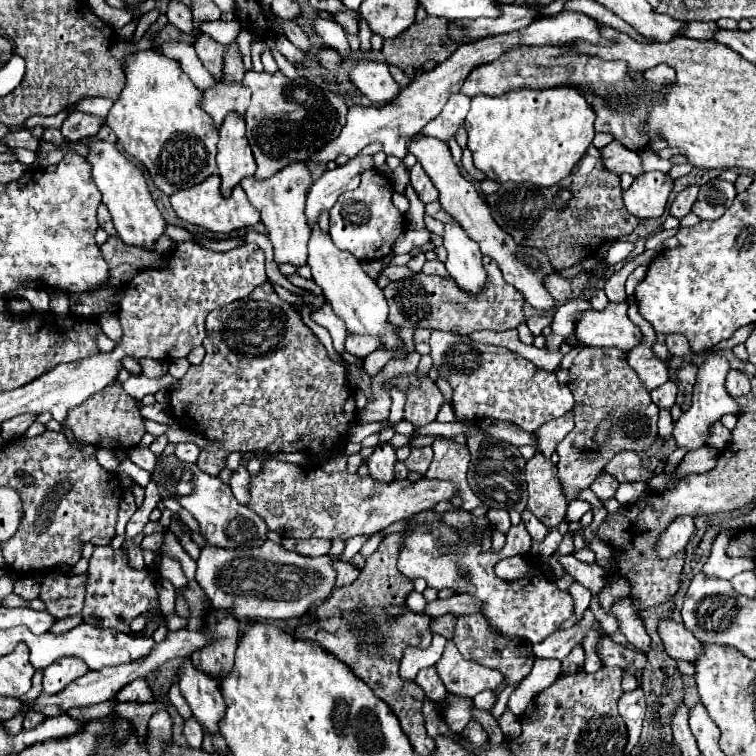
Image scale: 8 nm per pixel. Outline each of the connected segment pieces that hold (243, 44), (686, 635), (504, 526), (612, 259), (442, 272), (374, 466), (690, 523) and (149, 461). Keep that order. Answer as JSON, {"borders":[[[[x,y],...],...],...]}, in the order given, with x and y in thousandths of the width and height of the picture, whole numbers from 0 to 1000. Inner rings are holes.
{"borders":[[[[320,38],[317,41],[317,49],[315,49],[315,60],[317,60],[320,75],[323,75],[325,91],[333,91],[333,81],[331,81],[331,52],[333,52],[333,44],[328,44],[325,38]]],[[[876,819],[870,832],[873,832],[873,843],[878,848],[878,858],[889,872],[921,877],[921,872],[926,869],[926,861],[931,861],[931,856],[902,824]]],[[[648,673],[648,676],[646,676],[646,687],[648,687],[648,692],[653,694],[653,700],[659,700],[659,702],[664,702],[664,705],[669,705],[669,702],[675,700],[675,684],[672,684],[669,676]]],[[[815,319],[815,321],[807,327],[804,337],[802,337],[802,351],[810,353],[810,351],[815,351],[815,348],[820,348],[820,345],[833,343],[833,340],[836,340],[836,332],[839,332],[839,321],[833,321],[833,319]]],[[[563,345],[563,351],[561,351],[561,356],[558,356],[561,361],[566,361],[566,364],[582,364],[582,366],[593,366],[593,358],[590,358],[590,353],[587,353],[587,348],[585,345]]],[[[500,589],[495,602],[487,607],[487,620],[489,620],[489,631],[516,639],[521,636],[521,612],[524,612],[524,597],[519,594],[519,589]]],[[[902,681],[894,684],[889,689],[889,694],[876,705],[868,729],[873,737],[884,737],[892,734],[897,729],[902,729],[907,724],[907,718],[913,716],[913,708],[918,702],[918,684],[915,681]]],[[[180,590],[172,597],[172,608],[196,624],[201,624],[209,606],[194,591]]]]}

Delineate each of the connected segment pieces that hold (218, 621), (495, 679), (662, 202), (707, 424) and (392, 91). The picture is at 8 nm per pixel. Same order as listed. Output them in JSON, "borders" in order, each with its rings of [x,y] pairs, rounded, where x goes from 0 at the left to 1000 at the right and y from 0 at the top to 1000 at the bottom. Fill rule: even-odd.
{"borders":[[[[280,808],[270,837],[283,843],[283,848],[254,864],[251,872],[257,882],[291,901],[302,888],[307,888],[315,835],[317,824],[310,819],[307,808]]],[[[598,848],[590,851],[587,866],[577,877],[577,885],[594,917],[622,923],[640,913],[656,911],[667,901],[661,888],[616,874]]],[[[873,226],[852,229],[825,253],[825,271],[844,290],[870,290],[881,276],[889,247],[892,237],[886,231]]],[[[937,470],[937,475],[929,478],[926,488],[923,488],[923,499],[921,499],[921,507],[918,507],[918,520],[915,520],[915,538],[892,560],[892,581],[894,581],[894,589],[902,591],[902,594],[910,594],[910,597],[918,597],[918,594],[926,594],[931,591],[931,581],[937,578],[937,567],[942,565],[944,557],[950,557],[955,549],[960,546],[974,546],[979,544],[981,538],[974,533],[974,528],[968,528],[958,512],[958,504],[960,504],[960,493],[963,493],[966,483],[960,478],[960,472],[955,470]]],[[[489,81],[468,83],[463,104],[495,136],[513,136],[529,123],[529,112],[519,104],[508,83],[489,83]]]]}

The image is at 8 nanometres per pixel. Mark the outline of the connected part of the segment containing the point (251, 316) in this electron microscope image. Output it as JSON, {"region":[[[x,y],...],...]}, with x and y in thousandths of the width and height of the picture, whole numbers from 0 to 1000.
{"region":[[[357,372],[339,380],[328,396],[283,409],[272,422],[272,440],[270,478],[251,485],[235,509],[225,515],[228,554],[272,581],[270,599],[259,610],[270,626],[288,631],[307,597],[405,597],[421,604],[452,599],[458,591],[455,578],[474,557],[471,522],[458,509],[458,485],[434,470],[421,446],[399,427],[397,414],[365,390]]]}

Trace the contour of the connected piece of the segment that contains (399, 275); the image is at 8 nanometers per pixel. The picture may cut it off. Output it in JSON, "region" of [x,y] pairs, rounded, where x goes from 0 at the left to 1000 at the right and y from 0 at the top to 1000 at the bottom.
{"region":[[[513,353],[513,356],[508,356],[505,361],[503,361],[503,366],[500,366],[500,380],[503,382],[508,382],[516,372],[526,372],[526,369],[534,369],[534,366],[542,366],[542,364],[548,364],[548,358],[542,358],[540,353]]]}

